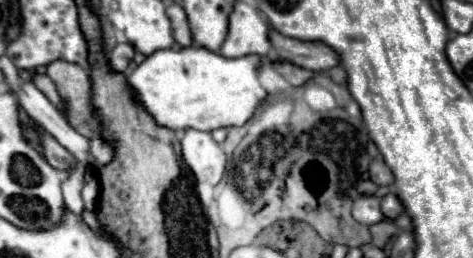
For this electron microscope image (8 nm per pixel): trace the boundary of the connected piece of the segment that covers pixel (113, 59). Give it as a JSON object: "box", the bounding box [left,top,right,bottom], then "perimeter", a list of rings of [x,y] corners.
{"box":[105,44,135,74],"perimeter":[[[117,44],[111,52],[107,52],[105,60],[107,60],[107,64],[109,64],[109,68],[113,72],[121,72],[123,74],[123,72],[127,72],[125,68],[129,66],[133,54],[135,54],[135,50],[133,50],[131,44]]]}

